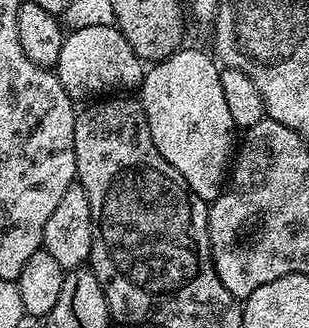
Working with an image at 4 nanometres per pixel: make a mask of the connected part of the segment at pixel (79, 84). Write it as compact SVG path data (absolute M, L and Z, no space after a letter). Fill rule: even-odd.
M116 25L89 26L74 29L64 37L55 73L72 101L83 102L98 96L129 92L133 87L136 89L144 78L145 66Z

